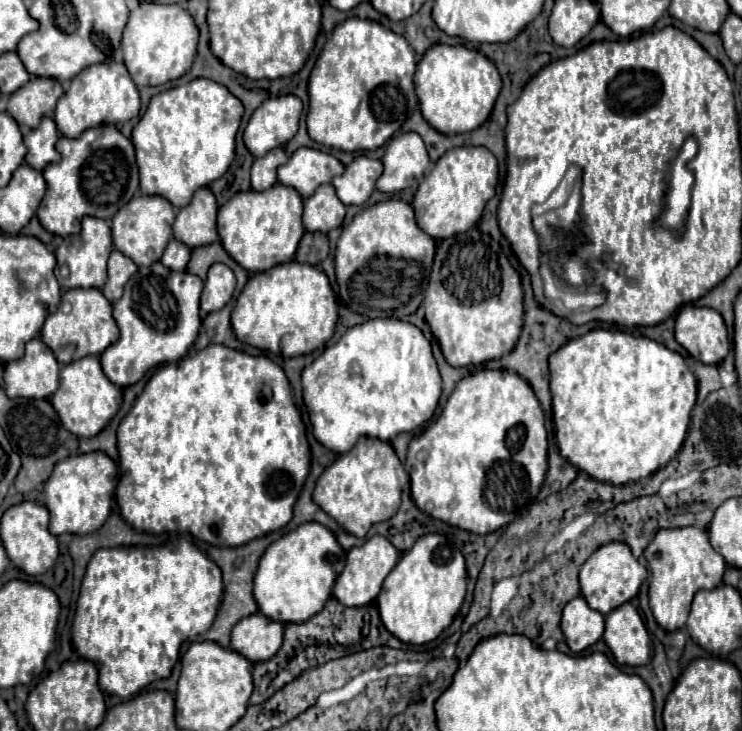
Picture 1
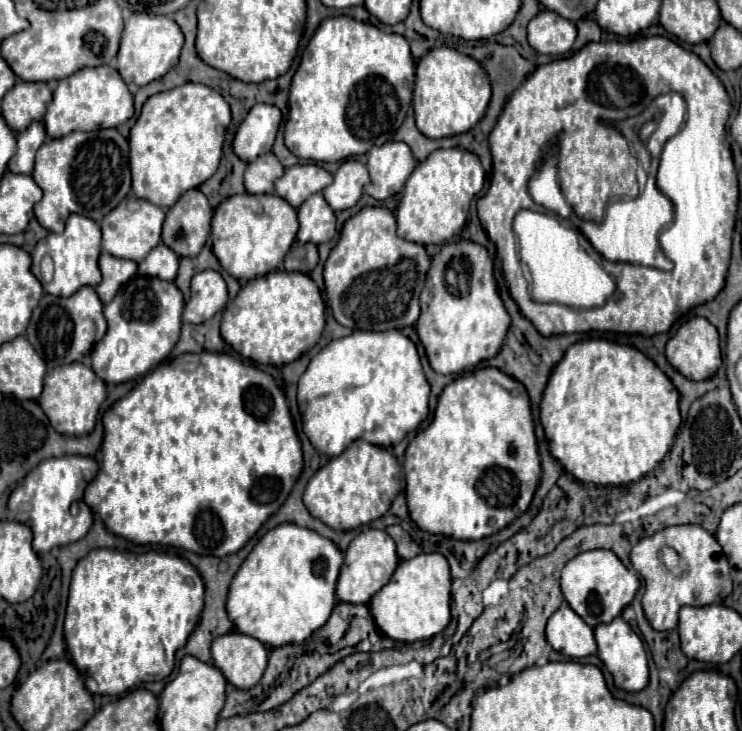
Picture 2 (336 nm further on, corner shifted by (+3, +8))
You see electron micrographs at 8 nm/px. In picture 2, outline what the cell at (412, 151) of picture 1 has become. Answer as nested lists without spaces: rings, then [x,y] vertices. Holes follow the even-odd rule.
[[[388,141],[380,147],[372,147],[366,163],[372,183],[364,187],[364,193],[380,201],[400,193],[416,163],[406,143]]]

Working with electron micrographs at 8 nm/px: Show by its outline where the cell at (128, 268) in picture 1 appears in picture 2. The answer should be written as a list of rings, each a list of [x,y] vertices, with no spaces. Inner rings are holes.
[[[102,253],[98,259],[100,271],[102,271],[102,281],[96,285],[96,293],[102,303],[110,303],[114,299],[116,291],[130,281],[136,275],[136,263],[128,259],[118,259],[108,253]]]

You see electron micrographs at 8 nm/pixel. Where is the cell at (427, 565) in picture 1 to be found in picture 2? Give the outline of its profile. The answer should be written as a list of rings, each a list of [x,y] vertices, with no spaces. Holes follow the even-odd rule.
[[[422,553],[422,555],[416,555],[414,559],[400,561],[390,583],[382,587],[382,591],[378,591],[374,599],[370,599],[368,607],[378,629],[386,637],[394,641],[404,641],[404,643],[426,641],[442,633],[452,619],[450,585],[452,585],[452,577],[450,577],[450,567],[446,559],[438,553],[430,553],[430,555]]]

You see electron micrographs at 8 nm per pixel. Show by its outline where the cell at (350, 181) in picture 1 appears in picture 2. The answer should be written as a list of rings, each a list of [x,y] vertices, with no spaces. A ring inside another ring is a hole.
[[[346,161],[334,173],[334,183],[328,185],[322,195],[334,211],[350,209],[362,197],[362,187],[370,181],[368,171],[358,161]]]

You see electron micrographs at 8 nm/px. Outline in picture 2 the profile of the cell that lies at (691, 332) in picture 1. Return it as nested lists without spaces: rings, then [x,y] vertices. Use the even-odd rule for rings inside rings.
[[[694,317],[690,321],[686,321],[678,333],[666,343],[666,359],[670,361],[670,365],[682,373],[686,379],[692,381],[704,381],[714,377],[714,373],[718,371],[718,367],[722,365],[722,353],[720,353],[720,339],[718,339],[718,331],[716,327],[704,319],[704,317]]]

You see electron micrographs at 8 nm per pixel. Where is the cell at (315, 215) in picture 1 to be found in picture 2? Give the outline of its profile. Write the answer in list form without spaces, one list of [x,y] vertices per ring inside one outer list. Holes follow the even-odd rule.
[[[322,193],[310,195],[298,209],[300,229],[296,239],[300,243],[328,243],[336,235],[336,215],[324,201]]]

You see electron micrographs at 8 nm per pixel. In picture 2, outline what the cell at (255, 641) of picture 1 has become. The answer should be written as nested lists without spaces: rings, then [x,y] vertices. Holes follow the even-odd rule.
[[[232,631],[212,643],[214,667],[222,671],[230,685],[242,691],[258,683],[266,669],[266,661],[268,647],[248,635]]]

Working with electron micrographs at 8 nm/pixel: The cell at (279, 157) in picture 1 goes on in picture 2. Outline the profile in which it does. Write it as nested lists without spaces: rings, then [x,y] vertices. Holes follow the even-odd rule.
[[[274,153],[260,155],[246,167],[244,185],[246,191],[252,195],[268,195],[274,193],[274,181],[284,175],[282,163],[276,159]]]

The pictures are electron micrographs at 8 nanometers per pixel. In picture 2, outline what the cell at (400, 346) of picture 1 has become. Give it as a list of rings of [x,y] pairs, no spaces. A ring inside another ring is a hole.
[[[392,329],[392,331],[354,331],[352,335],[348,337],[340,337],[340,339],[334,339],[330,345],[326,345],[308,365],[308,369],[302,373],[300,381],[298,381],[298,409],[300,409],[300,415],[302,415],[302,431],[306,433],[306,437],[310,439],[310,443],[324,455],[328,457],[338,457],[354,439],[366,439],[368,443],[374,443],[376,447],[392,447],[396,443],[400,443],[406,433],[414,431],[428,415],[428,397],[430,397],[430,385],[426,381],[426,375],[422,371],[422,363],[420,363],[420,357],[418,357],[418,351],[416,351],[416,345],[404,337],[400,331]]]

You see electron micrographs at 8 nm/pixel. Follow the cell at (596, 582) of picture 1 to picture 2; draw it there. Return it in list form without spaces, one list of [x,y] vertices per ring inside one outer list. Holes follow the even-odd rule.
[[[594,549],[594,551],[578,553],[574,559],[570,559],[564,565],[560,585],[566,603],[584,623],[588,623],[594,629],[596,625],[610,623],[614,617],[622,613],[622,609],[634,599],[640,581],[620,563],[620,559],[612,551]]]

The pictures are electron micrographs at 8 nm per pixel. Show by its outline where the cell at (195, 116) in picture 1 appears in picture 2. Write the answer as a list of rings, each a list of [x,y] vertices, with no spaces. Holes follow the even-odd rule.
[[[200,83],[152,95],[130,131],[130,173],[136,197],[170,209],[182,193],[210,179],[222,157],[222,143],[230,125],[230,107],[224,97]]]

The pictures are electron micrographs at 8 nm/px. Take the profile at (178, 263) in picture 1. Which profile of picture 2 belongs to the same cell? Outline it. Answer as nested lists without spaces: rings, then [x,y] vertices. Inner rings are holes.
[[[160,243],[138,265],[138,273],[140,275],[154,275],[154,277],[166,279],[166,281],[174,281],[176,273],[178,273],[178,255],[174,251],[170,251],[164,243]]]

